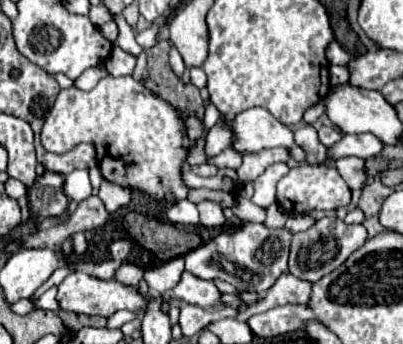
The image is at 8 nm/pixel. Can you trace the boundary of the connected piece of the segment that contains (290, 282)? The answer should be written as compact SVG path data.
M282 274L276 284L264 294L262 302L252 304L251 306L242 306L236 317L239 321L246 322L254 314L258 312L266 312L274 306L282 306L282 304L308 304L310 300L310 292L312 292L312 284L300 278L294 278L292 274Z

